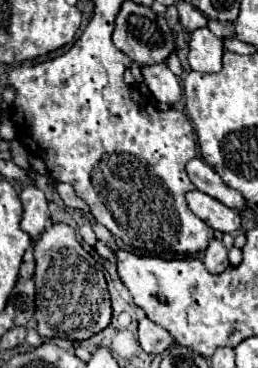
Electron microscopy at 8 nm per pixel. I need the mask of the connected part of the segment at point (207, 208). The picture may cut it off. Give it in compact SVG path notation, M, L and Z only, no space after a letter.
M193 190L187 194L187 204L195 216L199 216L203 222L207 222L213 230L219 232L235 232L241 226L239 212L233 208L227 208L219 200Z

